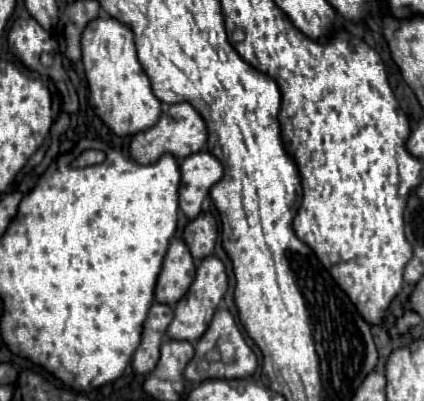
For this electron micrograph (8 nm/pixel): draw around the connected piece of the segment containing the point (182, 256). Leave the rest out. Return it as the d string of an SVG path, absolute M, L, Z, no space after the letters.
M173 239L169 243L157 279L155 299L165 305L175 305L187 293L193 277L195 277L195 265L191 253L187 251L187 245L181 239Z

